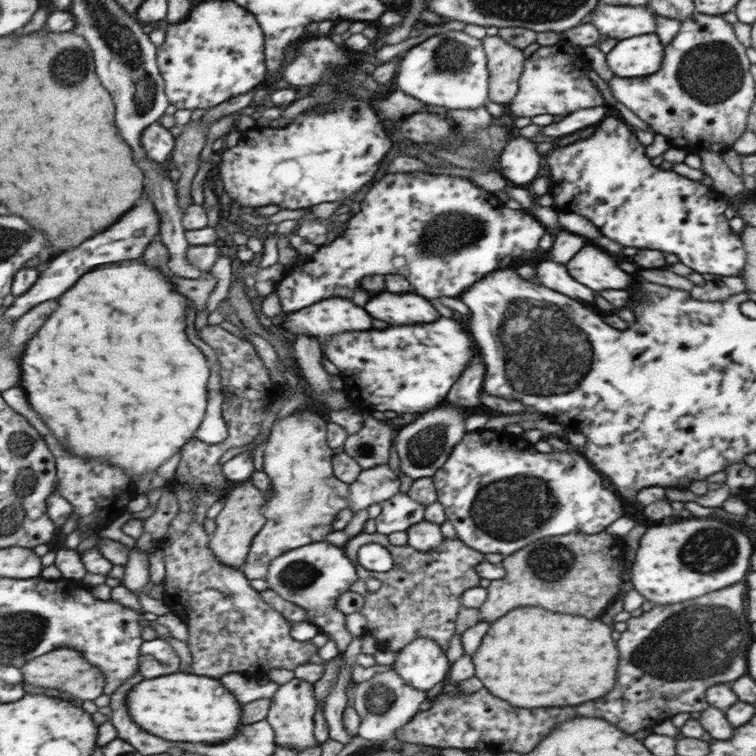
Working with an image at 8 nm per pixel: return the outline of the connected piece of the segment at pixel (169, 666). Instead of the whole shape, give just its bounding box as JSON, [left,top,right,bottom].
[141,639,181,678]

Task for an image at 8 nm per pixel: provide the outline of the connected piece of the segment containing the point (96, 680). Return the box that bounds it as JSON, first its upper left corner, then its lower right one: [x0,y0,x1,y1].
[20,648,107,700]

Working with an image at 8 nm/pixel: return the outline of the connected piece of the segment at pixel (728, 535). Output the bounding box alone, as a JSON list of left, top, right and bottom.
[631,516,751,606]

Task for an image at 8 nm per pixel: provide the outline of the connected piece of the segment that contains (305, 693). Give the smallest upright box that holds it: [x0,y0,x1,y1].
[264,677,319,751]

